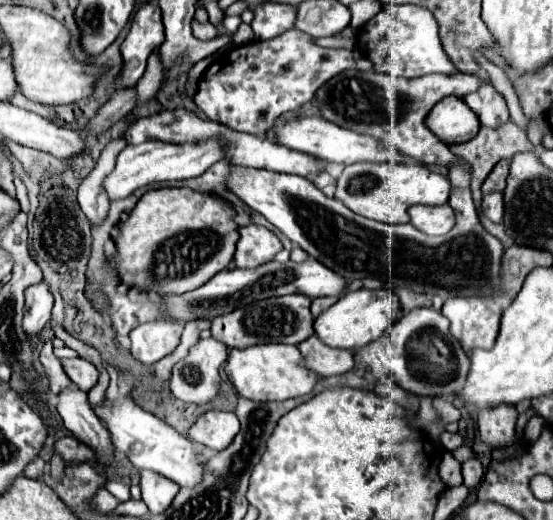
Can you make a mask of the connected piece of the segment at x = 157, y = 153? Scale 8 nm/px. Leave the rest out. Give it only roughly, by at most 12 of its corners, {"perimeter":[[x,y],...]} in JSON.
{"perimeter":[[218,140],[126,146],[104,180],[108,200],[188,180],[224,156]]}

